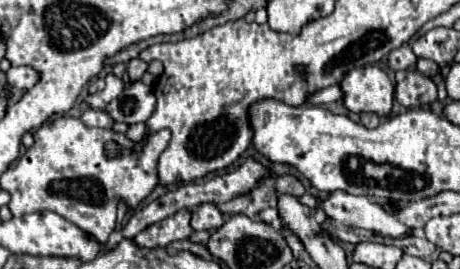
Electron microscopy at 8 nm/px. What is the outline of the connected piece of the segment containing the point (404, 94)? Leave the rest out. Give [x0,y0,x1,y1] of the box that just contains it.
[394,68,436,108]

